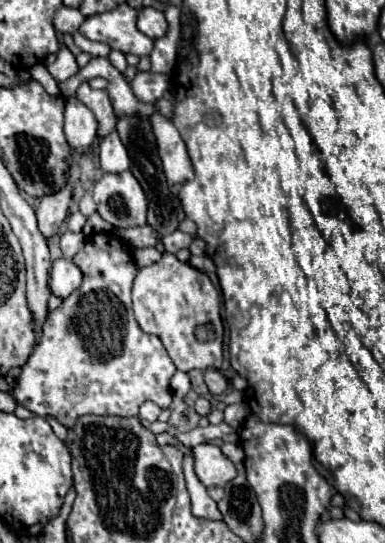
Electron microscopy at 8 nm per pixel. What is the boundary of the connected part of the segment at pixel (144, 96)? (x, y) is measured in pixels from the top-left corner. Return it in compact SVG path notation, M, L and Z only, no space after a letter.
M137 73L137 77L131 81L133 93L137 95L137 99L145 101L145 103L155 103L157 99L161 99L161 95L169 89L171 85L171 77L167 73Z

